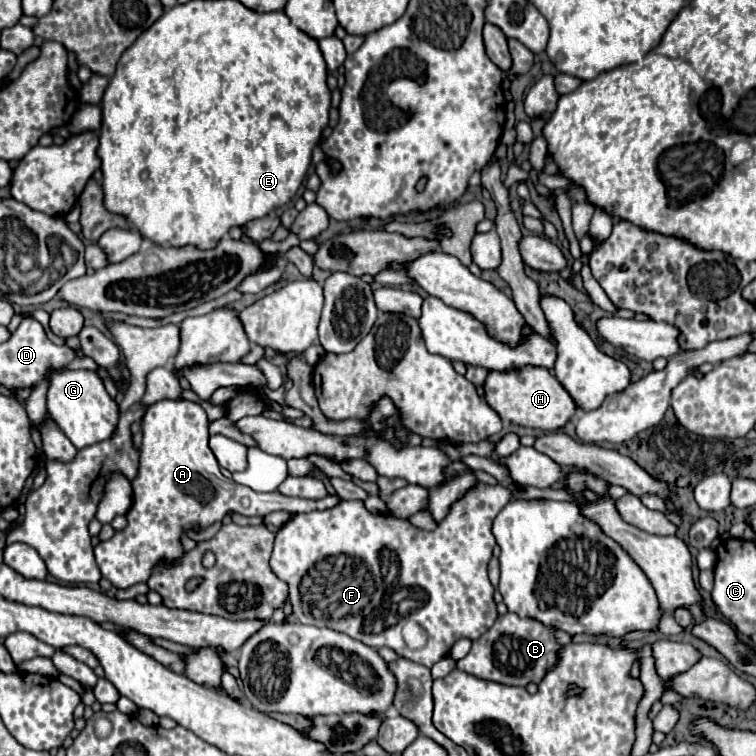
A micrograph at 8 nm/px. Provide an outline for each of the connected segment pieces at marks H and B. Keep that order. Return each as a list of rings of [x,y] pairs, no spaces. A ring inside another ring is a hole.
[[[526,366],[522,370],[510,372],[490,372],[484,384],[484,400],[498,412],[502,420],[510,420],[518,426],[540,428],[540,430],[560,430],[572,416],[576,414],[578,406],[566,388],[546,370],[536,366]]]
[[[508,612],[498,616],[494,626],[472,642],[470,652],[458,662],[458,670],[504,686],[526,688],[528,684],[540,684],[544,676],[556,668],[560,660],[560,648],[562,646],[558,644],[552,626],[540,624],[536,618],[520,618]]]

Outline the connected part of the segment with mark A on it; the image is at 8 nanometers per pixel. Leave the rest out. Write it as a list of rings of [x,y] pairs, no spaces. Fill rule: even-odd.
[[[184,398],[178,400],[160,400],[148,406],[148,410],[142,416],[142,446],[140,446],[140,464],[138,464],[138,476],[132,480],[134,500],[132,508],[126,514],[128,526],[122,532],[116,532],[114,538],[100,542],[94,548],[94,556],[98,562],[98,568],[106,580],[114,584],[114,588],[128,588],[138,582],[146,582],[152,574],[152,568],[164,560],[174,562],[182,556],[182,544],[180,536],[184,530],[192,528],[192,524],[200,524],[200,528],[206,528],[218,520],[222,520],[226,514],[242,514],[242,516],[266,516],[274,510],[286,510],[286,512],[312,512],[312,510],[326,510],[340,502],[338,496],[326,496],[322,500],[304,500],[304,498],[288,498],[280,492],[254,492],[248,486],[236,484],[232,478],[226,478],[220,470],[220,464],[214,456],[214,452],[208,446],[210,432],[208,432],[208,416],[204,408],[198,402],[190,402]]]

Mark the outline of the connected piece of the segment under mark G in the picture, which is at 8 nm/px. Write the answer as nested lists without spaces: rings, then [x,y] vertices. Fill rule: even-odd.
[[[54,368],[46,374],[48,386],[48,414],[56,420],[58,428],[70,438],[70,442],[80,450],[90,444],[108,440],[118,424],[118,404],[108,396],[102,378],[92,370],[68,370]]]

